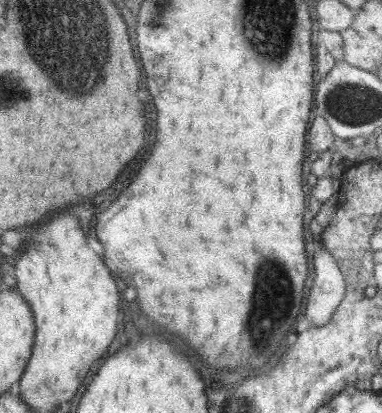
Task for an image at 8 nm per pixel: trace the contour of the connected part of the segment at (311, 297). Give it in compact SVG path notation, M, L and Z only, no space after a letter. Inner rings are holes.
M320 236L314 237L316 243L312 258L314 279L306 294L304 316L310 318L310 326L324 326L344 297L345 280L335 258L322 248Z

